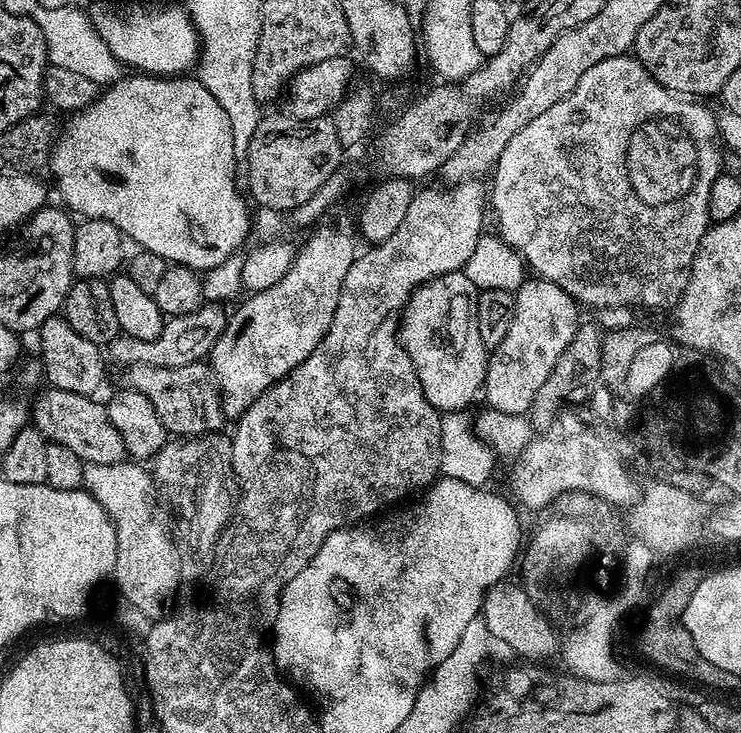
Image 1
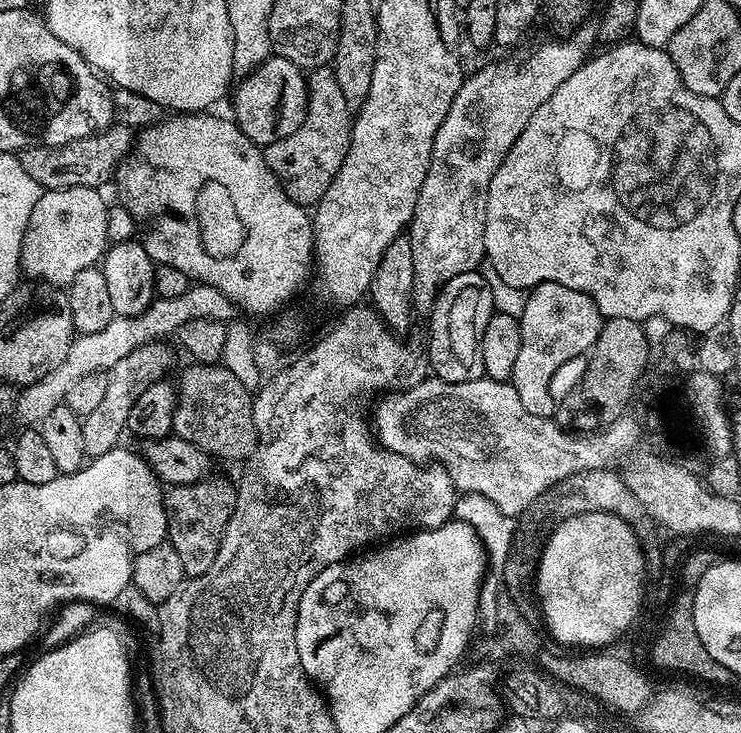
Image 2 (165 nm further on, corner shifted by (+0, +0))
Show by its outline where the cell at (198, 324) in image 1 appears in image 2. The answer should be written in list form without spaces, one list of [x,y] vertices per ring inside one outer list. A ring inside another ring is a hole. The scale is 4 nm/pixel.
[[[153,342],[137,346],[130,354],[120,358],[114,366],[106,372],[108,381],[102,403],[91,414],[82,418],[82,438],[85,442],[85,457],[101,456],[117,447],[121,443],[120,435],[125,435],[130,410],[134,402],[151,384],[161,381],[168,367],[172,364],[172,352],[167,343]]]

